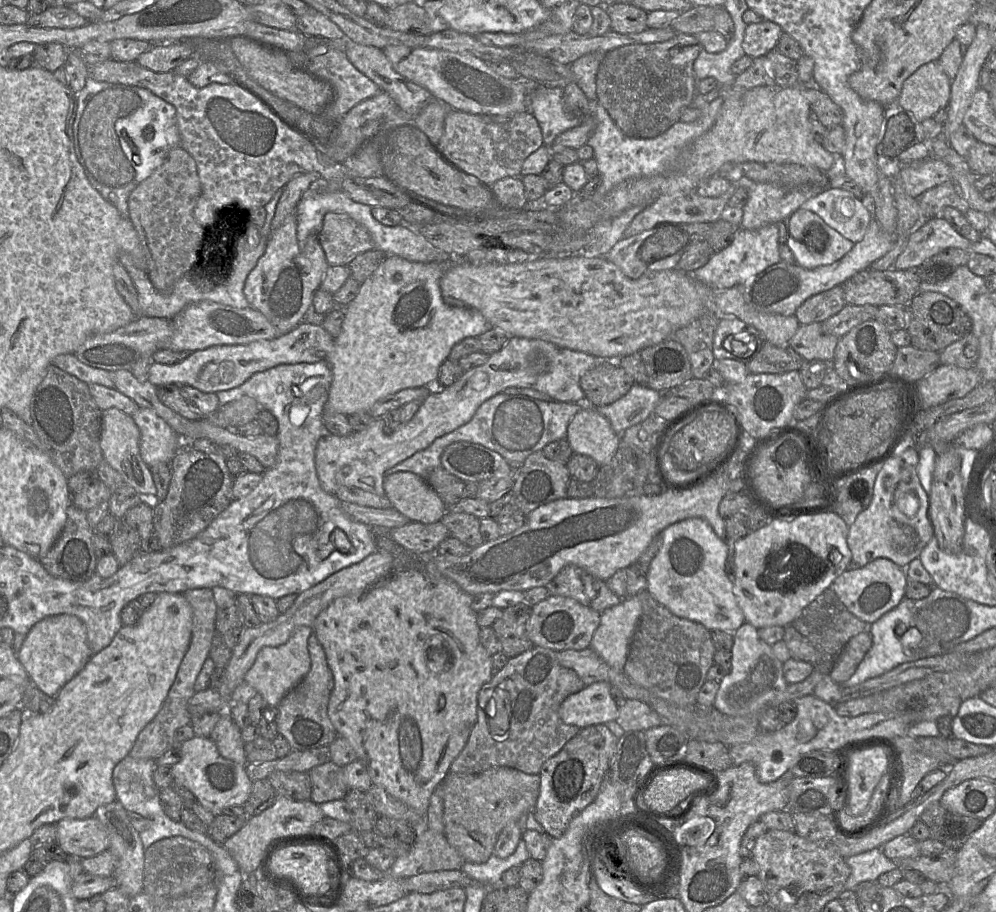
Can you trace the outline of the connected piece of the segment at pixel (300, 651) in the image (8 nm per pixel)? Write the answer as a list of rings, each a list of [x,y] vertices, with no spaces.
[[[300,626],[285,644],[277,647],[266,646],[258,652],[244,680],[261,694],[268,705],[277,707],[282,698],[309,672],[311,659],[308,651],[308,638],[313,631],[312,627]]]

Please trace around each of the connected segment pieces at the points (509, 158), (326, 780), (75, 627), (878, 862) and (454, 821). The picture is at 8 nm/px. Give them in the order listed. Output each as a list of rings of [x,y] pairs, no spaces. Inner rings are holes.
[[[451,108],[445,116],[444,131],[435,147],[455,168],[493,185],[504,178],[520,177],[524,160],[543,145],[540,126],[529,111],[496,116],[469,114]]]
[[[328,761],[309,771],[312,791],[311,800],[316,804],[344,799],[349,790],[344,782],[342,767]]]
[[[71,614],[49,616],[36,623],[27,633],[20,650],[15,653],[33,686],[48,696],[57,695],[92,656],[87,627],[81,619]]]
[[[874,848],[845,859],[851,873],[845,883],[846,890],[855,890],[858,884],[877,881],[883,873],[897,868],[897,864],[883,853],[881,848]]]
[[[494,767],[478,774],[449,773],[441,784],[443,790],[444,835],[465,862],[485,863],[493,854],[497,838],[509,822],[533,812],[540,792],[539,774],[526,774],[510,767]]]

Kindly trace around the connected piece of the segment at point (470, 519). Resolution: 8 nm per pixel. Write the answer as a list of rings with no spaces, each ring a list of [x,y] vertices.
[[[447,511],[440,521],[448,528],[450,537],[457,538],[470,548],[483,543],[480,534],[480,520],[476,516]]]

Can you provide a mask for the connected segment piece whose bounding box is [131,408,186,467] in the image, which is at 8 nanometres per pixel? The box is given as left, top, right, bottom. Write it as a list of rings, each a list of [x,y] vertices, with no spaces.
[[[148,408],[131,415],[140,430],[140,455],[149,466],[171,463],[184,440],[168,423]]]

